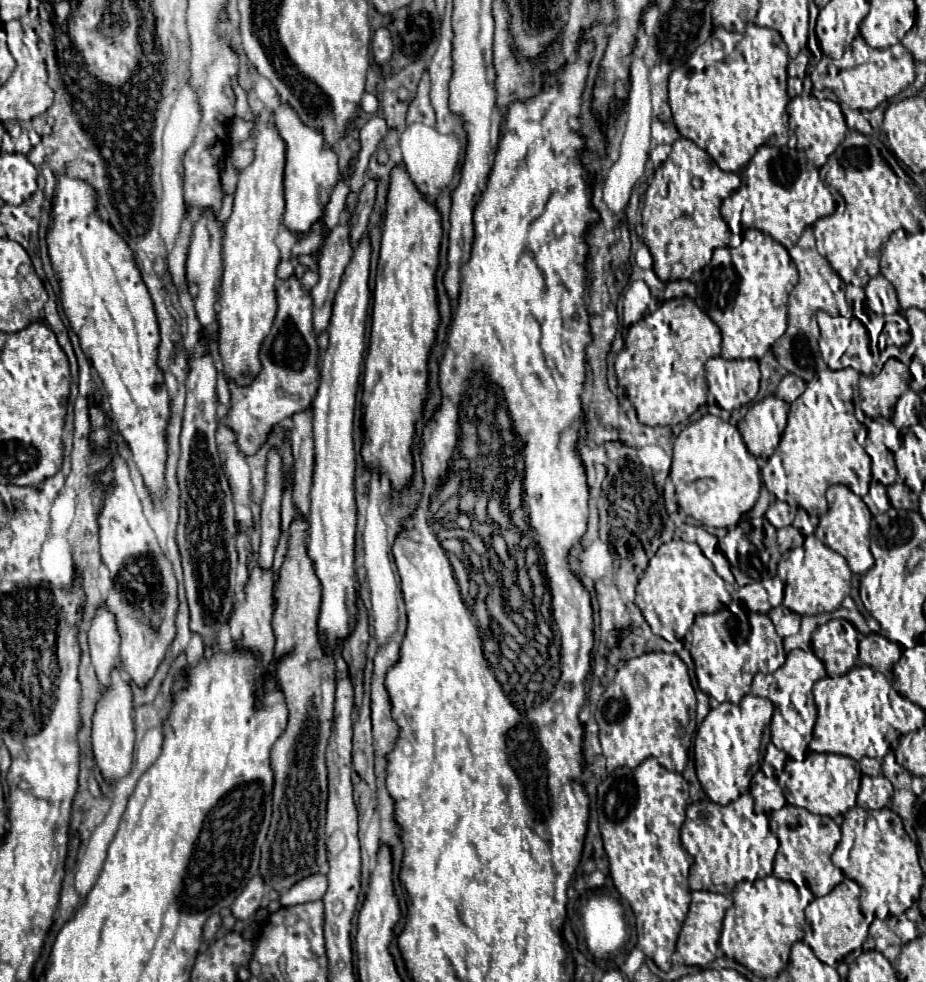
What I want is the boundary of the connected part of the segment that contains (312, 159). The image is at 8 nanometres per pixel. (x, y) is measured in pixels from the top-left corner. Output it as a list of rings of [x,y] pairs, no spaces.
[[[281,102],[275,110],[273,110],[273,124],[281,136],[281,140],[285,142],[285,202],[287,202],[287,208],[285,208],[285,226],[293,232],[307,232],[311,228],[311,224],[315,220],[319,220],[325,212],[325,204],[329,200],[329,194],[333,190],[333,186],[337,184],[337,178],[339,178],[339,168],[337,168],[337,152],[325,142],[325,136],[319,128],[311,128],[307,126],[305,122],[301,122],[301,118],[297,116],[297,112],[287,104],[287,102]]]

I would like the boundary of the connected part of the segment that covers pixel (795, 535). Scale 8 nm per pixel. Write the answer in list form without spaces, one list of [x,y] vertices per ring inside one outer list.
[[[785,526],[777,530],[777,543],[780,552],[787,552],[791,548],[803,546],[803,534],[793,526]]]

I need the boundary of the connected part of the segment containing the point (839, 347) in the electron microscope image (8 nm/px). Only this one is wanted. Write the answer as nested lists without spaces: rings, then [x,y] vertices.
[[[819,312],[817,320],[821,328],[821,338],[827,342],[819,344],[821,356],[831,370],[841,370],[841,356],[851,340],[849,320],[843,316],[831,316],[827,312]]]

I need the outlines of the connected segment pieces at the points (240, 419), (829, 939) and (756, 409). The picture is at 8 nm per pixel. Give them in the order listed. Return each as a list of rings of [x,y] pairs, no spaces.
[[[289,276],[287,280],[279,282],[277,286],[277,316],[271,328],[271,334],[265,338],[261,346],[261,364],[263,370],[257,374],[257,378],[249,386],[235,386],[229,382],[231,390],[231,410],[227,414],[227,426],[237,434],[237,446],[243,454],[255,454],[263,440],[267,438],[269,430],[277,426],[281,420],[291,418],[295,412],[307,410],[311,406],[311,400],[319,388],[319,348],[317,340],[313,336],[313,322],[311,322],[311,312],[313,312],[313,300],[311,294],[301,286],[301,280],[297,276]]]
[[[845,877],[841,884],[837,884],[827,896],[815,898],[805,908],[806,924],[803,941],[811,946],[811,950],[821,962],[829,966],[837,966],[849,952],[859,950],[867,940],[869,924],[861,914],[860,892],[859,885]]]
[[[777,396],[755,402],[749,408],[739,430],[753,456],[769,458],[775,452],[779,436],[787,425],[788,412],[789,404]]]

